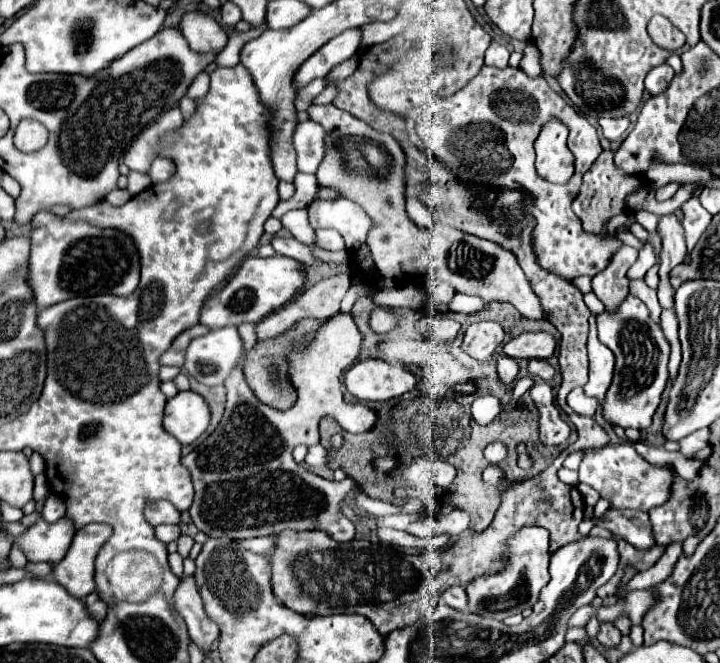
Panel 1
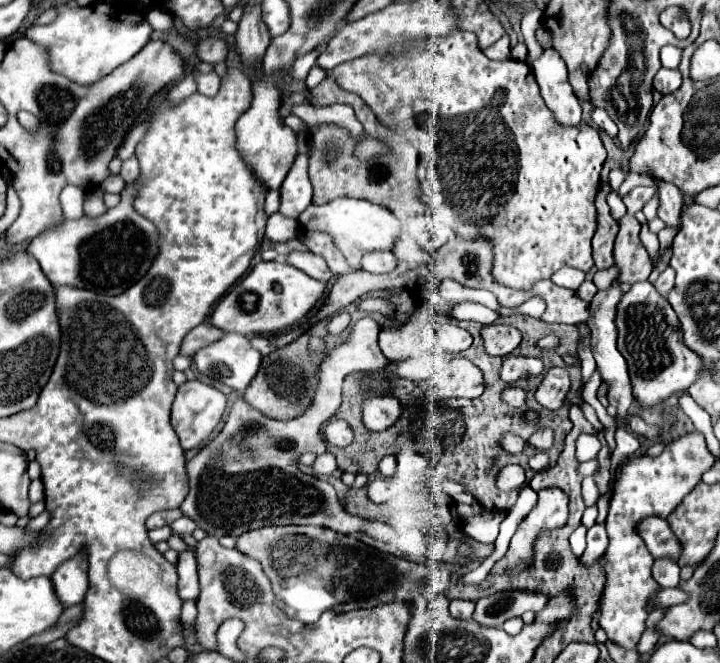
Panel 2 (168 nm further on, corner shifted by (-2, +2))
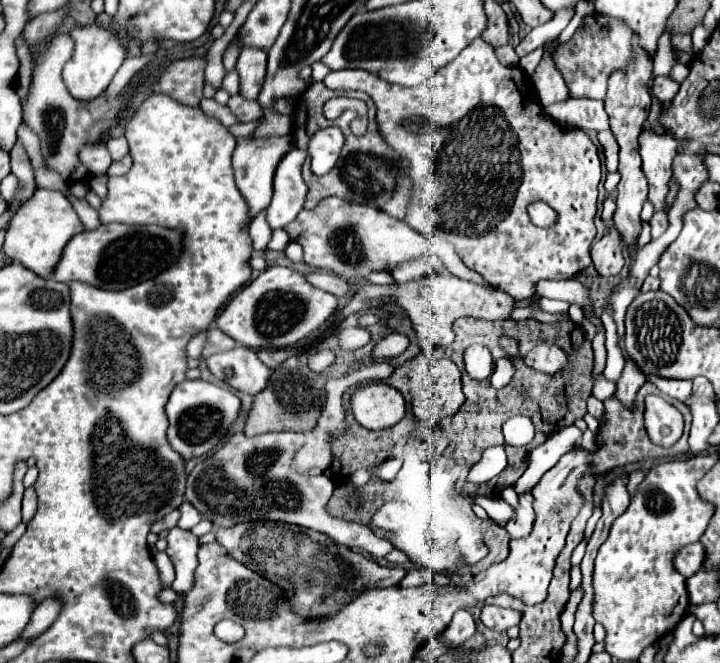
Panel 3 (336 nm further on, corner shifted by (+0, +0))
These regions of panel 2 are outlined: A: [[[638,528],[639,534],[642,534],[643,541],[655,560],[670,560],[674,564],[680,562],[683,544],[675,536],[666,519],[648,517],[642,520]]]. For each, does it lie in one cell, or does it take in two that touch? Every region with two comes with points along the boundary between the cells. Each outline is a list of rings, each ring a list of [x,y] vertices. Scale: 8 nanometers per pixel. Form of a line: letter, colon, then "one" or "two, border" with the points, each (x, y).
A: one

